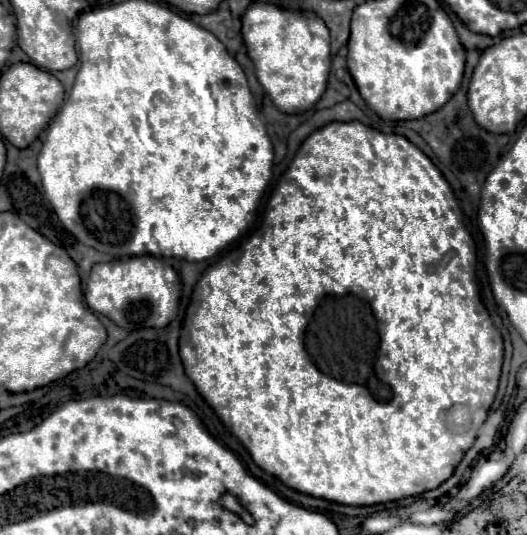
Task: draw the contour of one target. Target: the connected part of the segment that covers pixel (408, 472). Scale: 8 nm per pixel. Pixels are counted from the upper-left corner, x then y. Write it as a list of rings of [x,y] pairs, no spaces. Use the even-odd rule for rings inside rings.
[[[333,121],[333,123],[327,123],[325,127],[313,131],[305,141],[303,145],[299,147],[297,155],[291,163],[291,167],[288,168],[279,180],[277,189],[273,191],[269,203],[267,203],[267,213],[261,221],[261,225],[257,229],[253,229],[253,233],[249,233],[237,247],[233,247],[233,251],[229,251],[225,257],[221,257],[215,265],[211,265],[203,277],[197,281],[195,289],[193,289],[191,301],[187,307],[187,313],[185,313],[185,321],[181,329],[181,335],[179,339],[179,355],[181,355],[181,361],[183,361],[183,367],[185,367],[185,373],[187,377],[195,383],[197,391],[205,397],[205,401],[215,409],[215,413],[221,417],[221,421],[231,429],[231,433],[247,447],[247,451],[251,453],[253,461],[263,469],[267,471],[269,475],[275,475],[277,479],[281,479],[287,487],[299,491],[299,493],[305,493],[305,495],[313,495],[313,497],[321,497],[321,499],[327,499],[327,501],[335,501],[335,503],[343,503],[343,505],[357,505],[357,507],[363,507],[363,505],[377,505],[377,503],[389,503],[389,501],[399,501],[403,497],[413,497],[413,495],[419,495],[419,493],[425,493],[425,491],[431,491],[431,489],[437,489],[443,481],[447,481],[455,467],[459,465],[459,461],[463,459],[465,451],[473,445],[475,441],[475,435],[477,435],[477,429],[479,425],[485,421],[487,417],[487,411],[495,399],[495,393],[497,393],[497,383],[499,383],[499,375],[501,375],[501,363],[503,363],[503,339],[501,335],[497,333],[495,325],[491,323],[491,317],[487,313],[487,309],[483,307],[481,303],[481,295],[475,276],[475,255],[473,255],[473,239],[471,235],[467,233],[467,229],[462,221],[462,211],[456,201],[455,195],[439,169],[433,163],[429,157],[425,157],[423,153],[419,153],[419,149],[403,135],[385,135],[381,131],[375,131],[371,127],[365,127],[363,123],[359,121],[351,121],[351,123],[343,123],[343,121]],[[453,405],[465,405],[469,411],[471,411],[471,429],[467,431],[455,431],[451,421],[449,421],[449,409]]]

